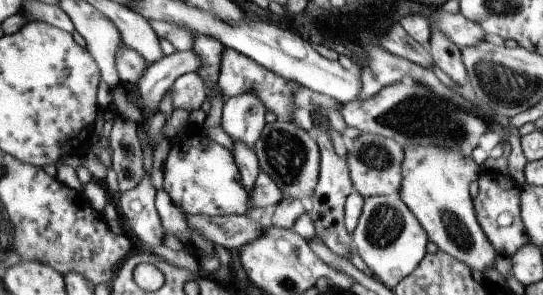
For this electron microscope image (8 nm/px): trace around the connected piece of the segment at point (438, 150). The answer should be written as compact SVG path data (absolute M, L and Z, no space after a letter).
M437 144L405 147L401 198L440 250L470 265L472 271L478 274L494 268L496 255L496 248L482 229L470 195L470 183L478 181L483 172L484 168L474 155L464 155L462 151L454 151L450 147L438 147Z

